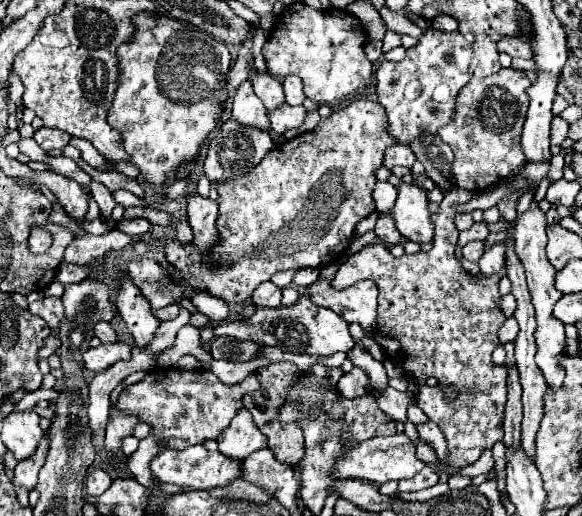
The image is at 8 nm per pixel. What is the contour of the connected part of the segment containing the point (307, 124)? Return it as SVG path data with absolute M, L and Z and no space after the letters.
M314 109L314 111L308 111L304 119L304 125L302 125L302 127L298 127L298 133L303 134L306 133L306 131L312 131L312 129L316 129L316 125L320 123L320 120L321 117L318 115L318 109Z

